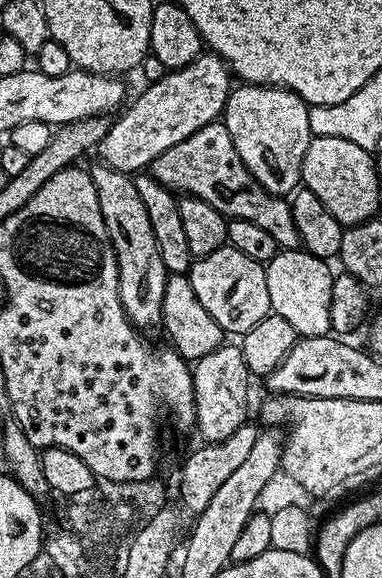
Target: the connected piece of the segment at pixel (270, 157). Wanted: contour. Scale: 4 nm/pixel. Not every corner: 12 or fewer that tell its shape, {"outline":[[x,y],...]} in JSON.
{"outline":[[285,87],[231,88],[222,122],[272,195],[301,186],[309,104]]}

